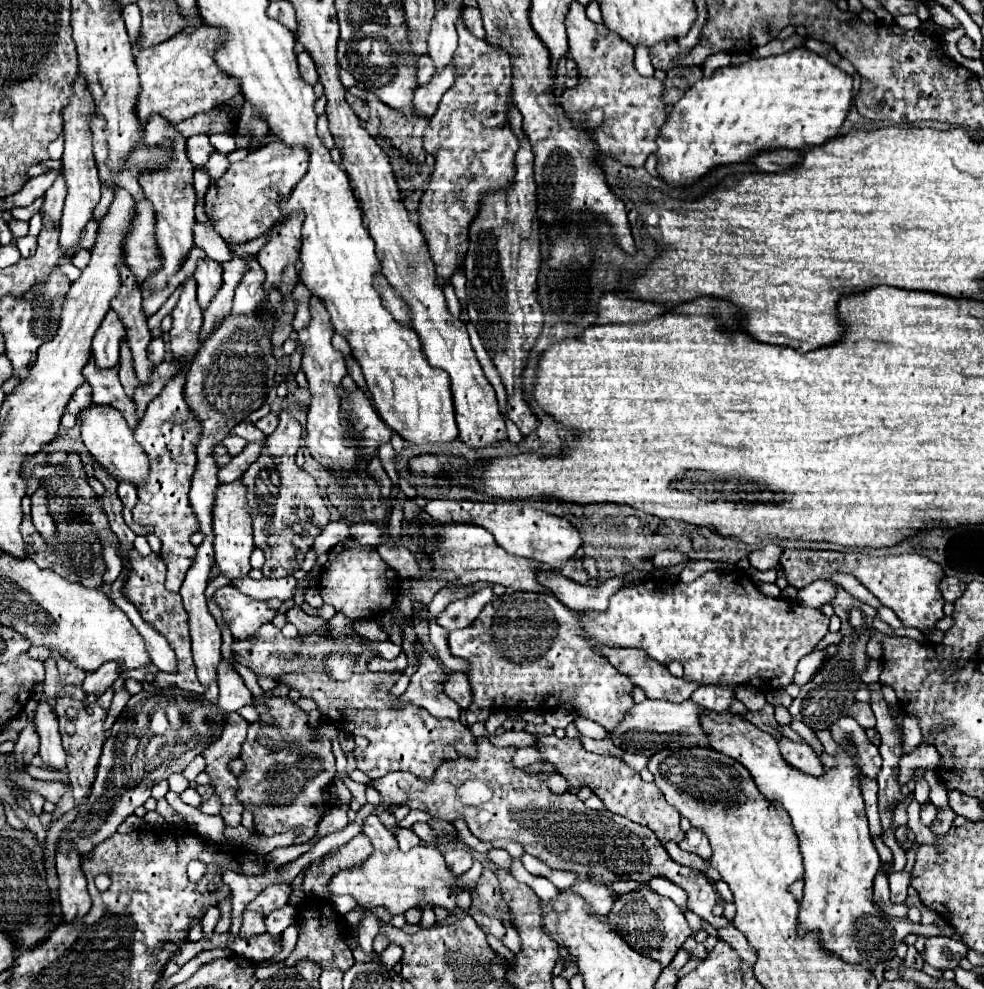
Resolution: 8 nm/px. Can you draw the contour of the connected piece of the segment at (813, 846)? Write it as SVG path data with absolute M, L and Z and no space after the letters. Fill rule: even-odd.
M705 710L701 724L709 734L711 748L741 762L751 772L761 794L769 802L783 806L791 818L791 826L799 838L805 864L805 890L799 908L801 934L819 930L825 950L831 950L843 960L859 962L871 970L877 964L891 960L895 956L895 946L909 932L923 936L959 938L949 924L937 928L935 924L923 926L903 918L885 916L873 902L871 888L873 878L881 868L881 860L867 826L859 784L861 768L853 744L839 742L839 750L833 756L835 766L825 768L821 776L809 776L807 772L801 772L783 760L773 734L759 730L741 716L735 716L731 712L715 714Z

